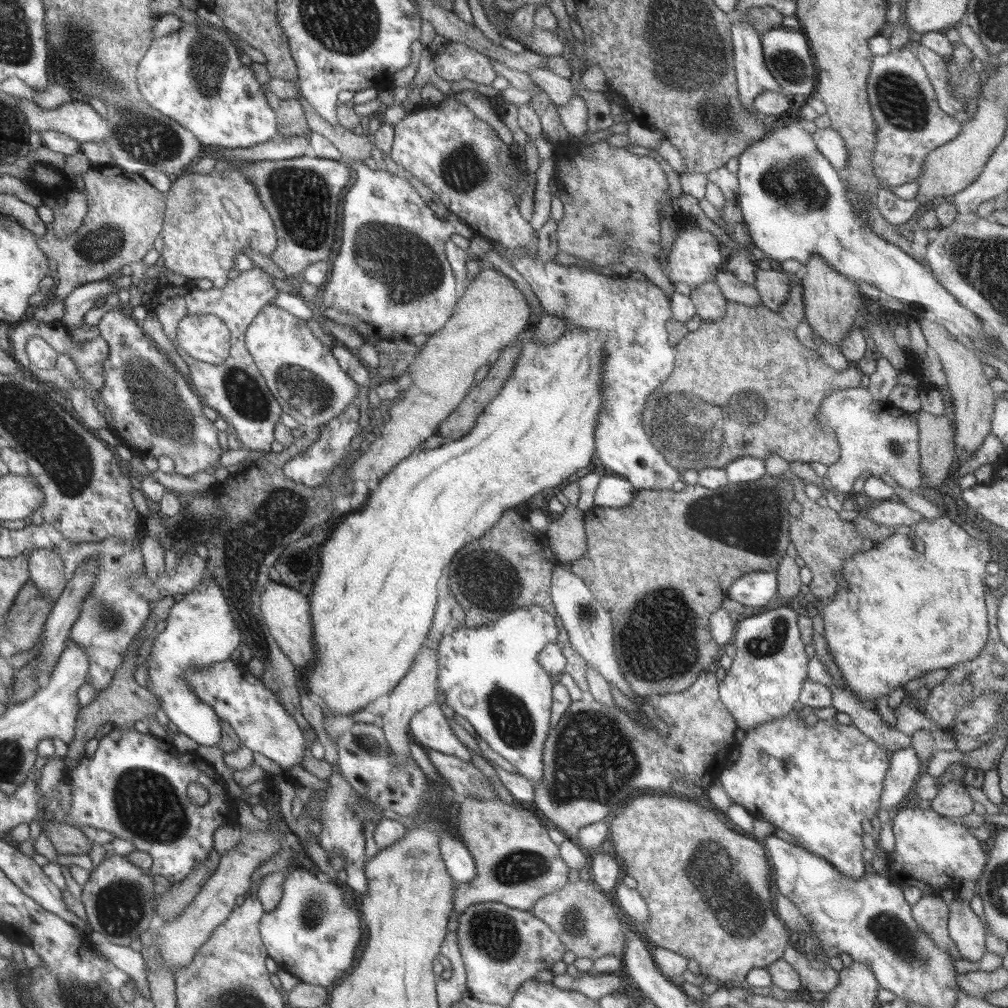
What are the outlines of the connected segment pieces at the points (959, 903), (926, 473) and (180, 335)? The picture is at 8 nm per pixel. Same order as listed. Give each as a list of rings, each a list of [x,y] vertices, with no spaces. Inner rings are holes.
[[[957,898],[948,907],[948,932],[962,959],[978,962],[986,954],[982,920],[971,910],[968,900]]]
[[[920,410],[920,472],[928,492],[939,488],[954,464],[954,432],[946,415],[933,415]]]
[[[191,315],[180,320],[178,324],[176,343],[173,346],[182,347],[190,357],[210,365],[220,365],[229,356],[232,332],[215,315]]]

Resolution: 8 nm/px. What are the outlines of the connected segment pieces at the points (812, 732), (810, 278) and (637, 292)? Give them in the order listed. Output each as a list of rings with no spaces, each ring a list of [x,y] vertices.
[[[798,711],[784,718],[746,730],[742,743],[736,743],[740,757],[732,766],[721,770],[722,788],[732,802],[746,808],[754,819],[764,818],[776,828],[787,832],[799,846],[828,859],[849,879],[865,877],[866,862],[862,858],[862,822],[877,816],[884,792],[885,775],[888,773],[888,752],[870,739],[857,726],[840,724],[836,719],[819,720],[816,725],[804,723]]]
[[[819,254],[810,257],[805,266],[806,277],[802,278],[801,283],[804,288],[802,299],[805,300],[806,321],[816,333],[816,337],[832,345],[834,349],[840,349],[846,335],[854,328],[854,318],[862,302],[858,282],[834,270]]]
[[[526,254],[518,255],[511,265],[530,284],[534,294],[540,299],[544,313],[556,319],[566,319],[568,329],[584,327],[585,330],[599,332],[606,336],[603,350],[606,351],[605,382],[604,382],[604,408],[600,412],[597,424],[596,442],[598,450],[596,456],[602,464],[602,472],[609,472],[628,479],[636,490],[674,490],[678,482],[683,481],[683,471],[672,466],[661,453],[644,428],[644,410],[648,398],[652,396],[662,383],[674,371],[676,351],[669,342],[669,332],[666,325],[673,319],[671,297],[662,291],[660,286],[645,280],[634,280],[627,276],[609,277],[590,269],[576,265],[563,266],[556,261],[543,262],[536,256]]]

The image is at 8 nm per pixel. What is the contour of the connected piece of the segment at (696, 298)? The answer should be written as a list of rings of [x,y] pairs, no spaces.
[[[719,278],[704,281],[701,285],[695,286],[689,295],[697,312],[697,316],[704,321],[720,321],[726,316],[726,300],[720,292]]]

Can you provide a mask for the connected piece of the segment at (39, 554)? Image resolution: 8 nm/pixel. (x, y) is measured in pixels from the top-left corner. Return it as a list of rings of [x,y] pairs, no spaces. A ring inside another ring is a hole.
[[[38,549],[29,552],[28,562],[29,581],[55,602],[67,586],[62,559],[53,550]]]

